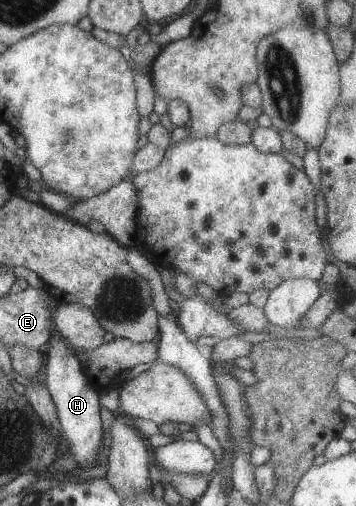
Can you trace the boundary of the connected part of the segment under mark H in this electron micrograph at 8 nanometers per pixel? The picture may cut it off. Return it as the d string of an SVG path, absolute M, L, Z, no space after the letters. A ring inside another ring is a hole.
M53 324L51 334L47 339L49 343L48 351L44 356L46 365L45 379L46 388L57 411L59 427L62 437L69 446L75 462L81 465L92 467L96 465L94 457L102 439L102 429L100 427L100 405L98 404L98 394L94 391L92 383L84 374L76 353L67 348L65 339L57 333Z

